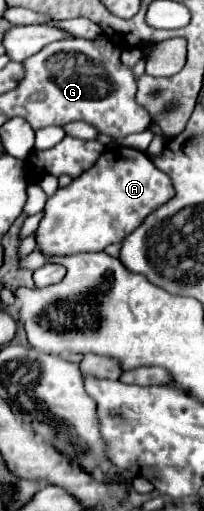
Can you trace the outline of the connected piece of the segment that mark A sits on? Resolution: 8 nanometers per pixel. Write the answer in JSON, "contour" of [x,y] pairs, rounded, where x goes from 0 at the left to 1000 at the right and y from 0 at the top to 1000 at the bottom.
{"contour":[[[598,286],[520,294],[441,333],[235,387],[216,407],[225,423],[176,450],[186,485],[225,497],[324,501],[490,493],[529,477],[588,477],[745,411],[765,411],[765,403],[824,395],[843,380],[843,352],[824,352],[706,297]]]}

